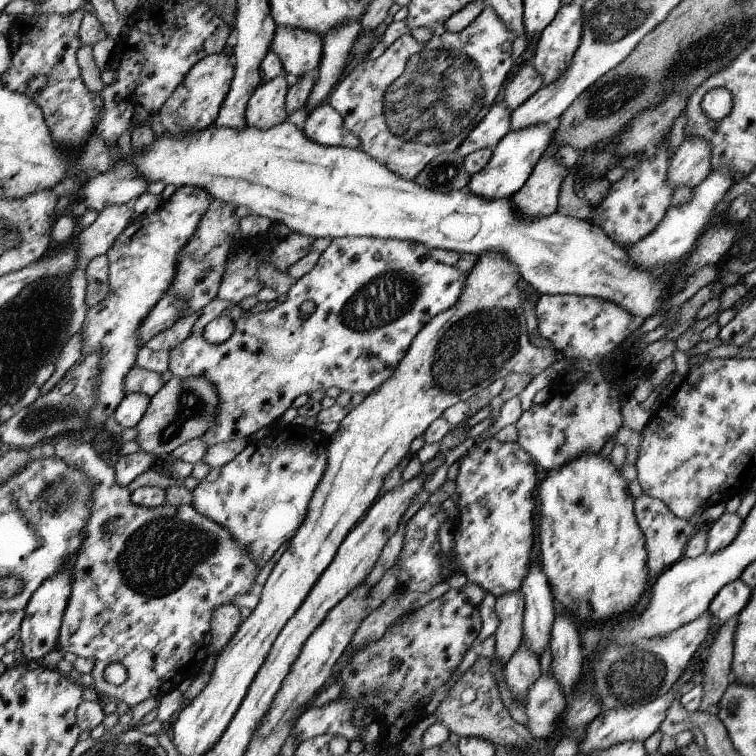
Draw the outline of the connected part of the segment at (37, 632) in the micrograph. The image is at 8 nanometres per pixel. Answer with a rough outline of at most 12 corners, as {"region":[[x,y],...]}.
{"region":[[65,567],[32,596],[19,654],[40,662],[58,648],[72,594]]}

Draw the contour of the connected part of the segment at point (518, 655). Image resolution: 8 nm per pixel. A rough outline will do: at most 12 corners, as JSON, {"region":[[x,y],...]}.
{"region":[[524,643],[503,668],[509,690],[527,703],[542,677],[537,657]]}

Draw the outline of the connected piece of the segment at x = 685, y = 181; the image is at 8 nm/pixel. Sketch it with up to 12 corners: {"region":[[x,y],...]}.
{"region":[[686,139],[667,183],[694,190],[711,173],[711,144]]}

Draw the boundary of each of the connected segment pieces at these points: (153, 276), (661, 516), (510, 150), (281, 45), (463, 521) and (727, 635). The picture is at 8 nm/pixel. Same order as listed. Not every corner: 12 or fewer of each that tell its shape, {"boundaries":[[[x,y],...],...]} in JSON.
{"boundaries":[[[182,187],[108,252],[82,356],[100,353],[90,425],[125,398],[140,326],[173,284],[211,196]],[[634,499],[650,582],[678,558],[694,526],[662,499]],[[553,123],[510,131],[466,190],[510,199],[554,138]],[[278,26],[271,50],[284,72],[317,69],[323,38]],[[493,436],[457,461],[440,554],[496,598],[533,564],[537,462]],[[738,616],[718,630],[701,670],[698,712],[716,707],[732,682]]]}

